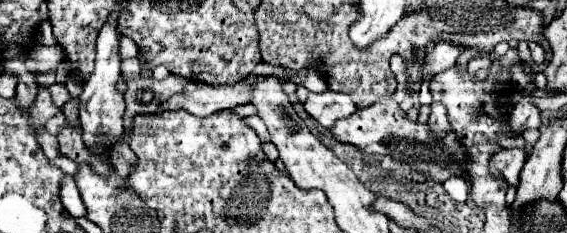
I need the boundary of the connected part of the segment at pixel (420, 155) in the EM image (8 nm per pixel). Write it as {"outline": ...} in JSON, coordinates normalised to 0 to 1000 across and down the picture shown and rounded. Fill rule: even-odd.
{"outline":[[[691,408],[674,416],[667,442],[646,459],[646,468],[631,468],[621,502],[593,519],[582,545],[582,571],[593,605],[624,622],[628,639],[635,639],[642,657],[688,665],[698,691],[730,725],[734,742],[762,760],[769,785],[783,785],[787,768],[804,760],[804,742],[811,742],[811,734],[825,768],[822,708],[818,708],[818,631],[808,614],[804,579],[790,571],[790,588],[780,614],[762,597],[755,536],[737,528],[737,519],[730,519],[730,528],[720,519],[713,476],[705,468],[705,451],[695,442]]]}

